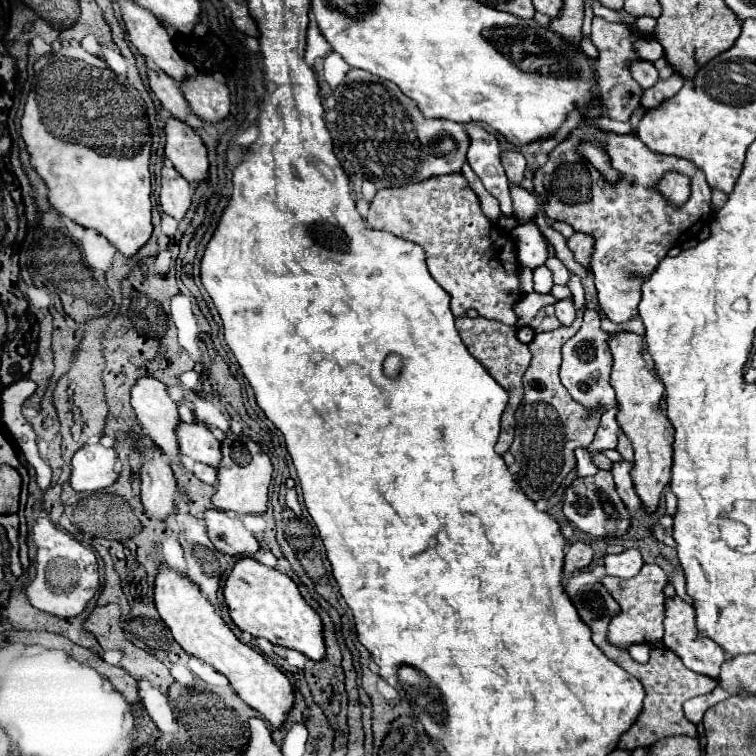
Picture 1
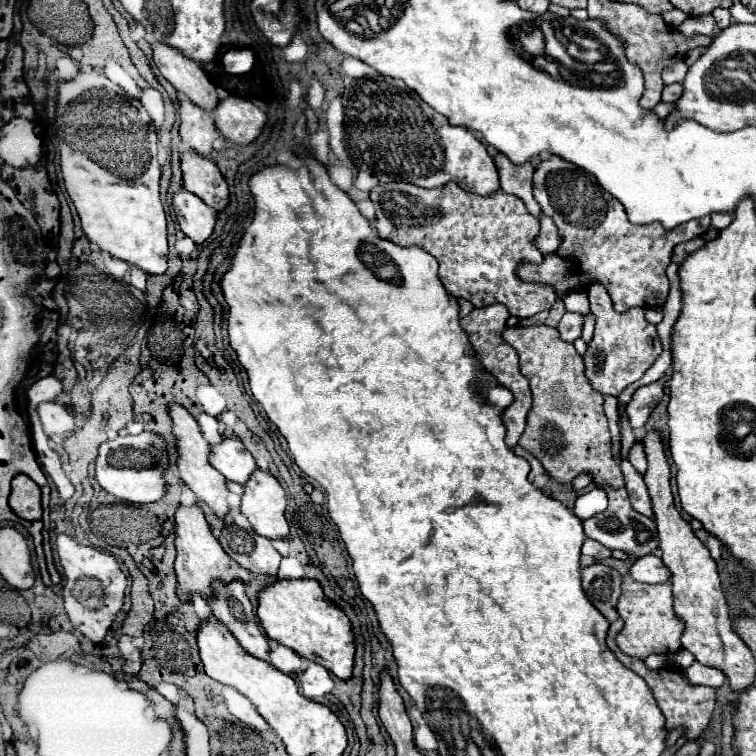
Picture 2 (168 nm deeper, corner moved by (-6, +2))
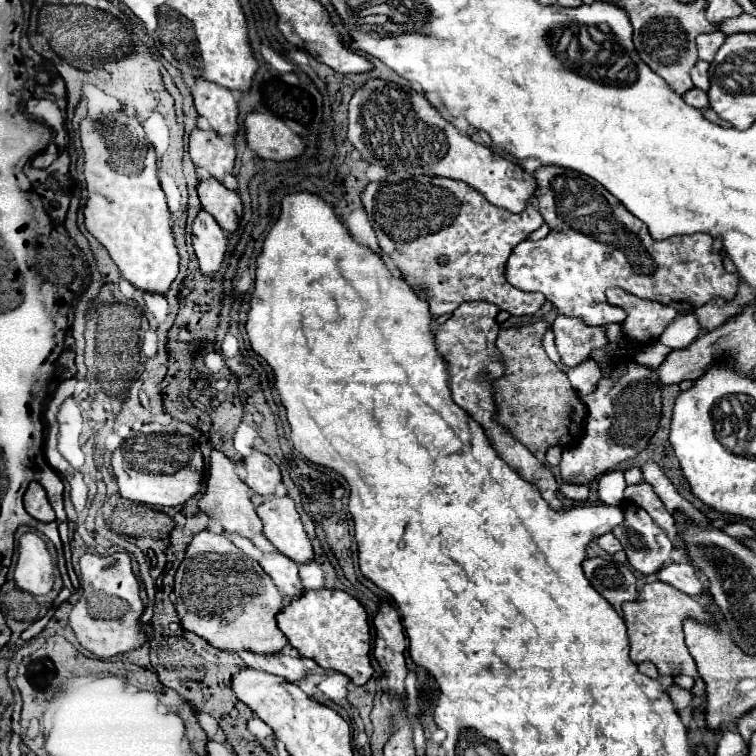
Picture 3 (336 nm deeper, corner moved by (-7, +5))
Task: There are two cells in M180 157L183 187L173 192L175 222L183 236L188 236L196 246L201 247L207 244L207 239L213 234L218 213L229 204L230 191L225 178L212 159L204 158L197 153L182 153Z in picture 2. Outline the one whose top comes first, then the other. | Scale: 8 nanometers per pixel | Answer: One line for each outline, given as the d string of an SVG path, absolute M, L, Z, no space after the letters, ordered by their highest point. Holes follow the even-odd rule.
M182 153L183 187L220 213L229 204L230 191L221 171L212 159L197 153Z
M184 187L173 192L173 210L177 228L183 236L188 236L196 246L207 244L207 239L213 234L218 213L202 202L195 194Z

